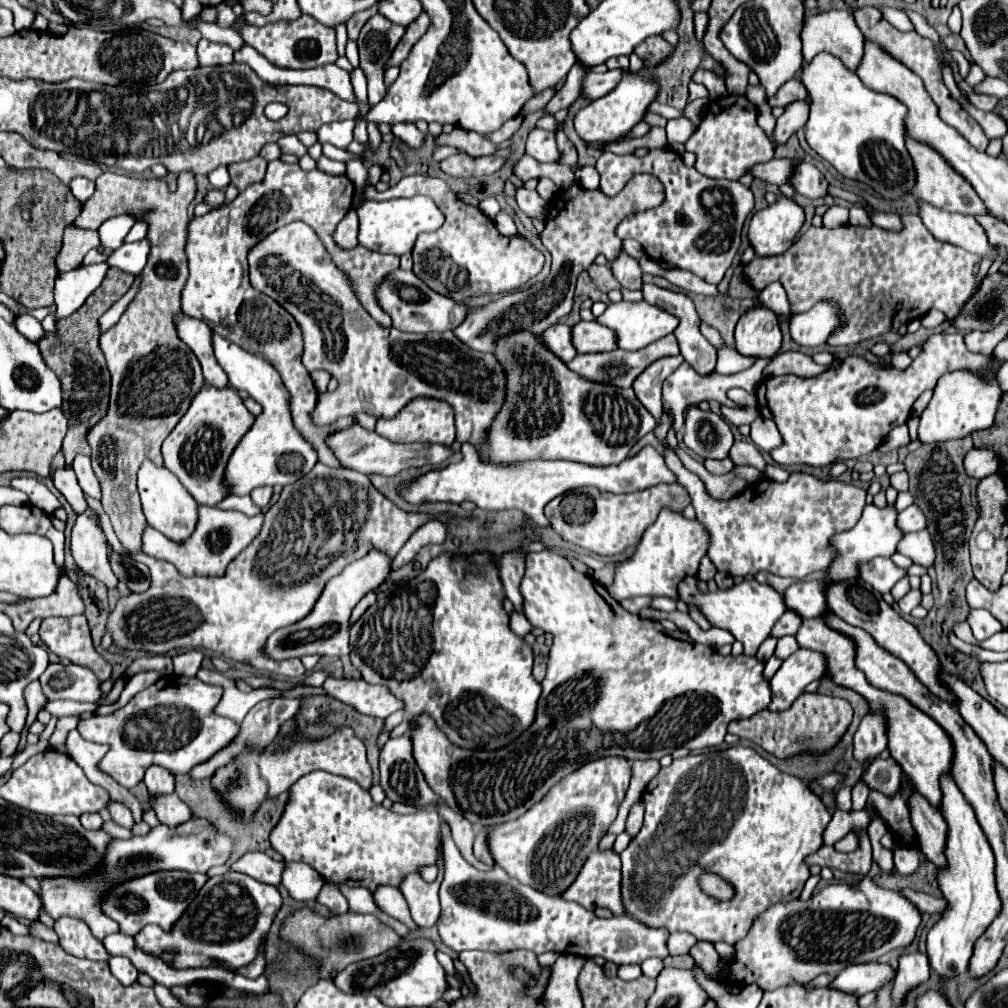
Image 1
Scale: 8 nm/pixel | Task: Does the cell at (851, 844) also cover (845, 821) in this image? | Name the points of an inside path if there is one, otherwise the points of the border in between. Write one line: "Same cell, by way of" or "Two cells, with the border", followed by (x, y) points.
Two cells, with the border (834, 846), (835, 842), (838, 842), (843, 836), (846, 836), (847, 834), (849, 834), (849, 832), (853, 831)

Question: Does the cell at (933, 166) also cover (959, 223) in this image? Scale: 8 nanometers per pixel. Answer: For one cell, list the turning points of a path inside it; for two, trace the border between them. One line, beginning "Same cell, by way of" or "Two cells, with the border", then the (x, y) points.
Two cells, with the border (918, 201), (925, 201), (935, 205), (937, 208), (941, 208), (941, 210), (975, 217)

